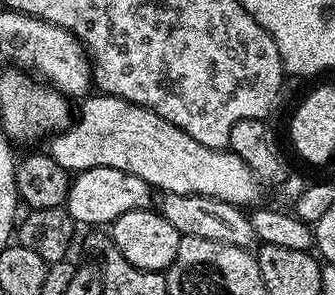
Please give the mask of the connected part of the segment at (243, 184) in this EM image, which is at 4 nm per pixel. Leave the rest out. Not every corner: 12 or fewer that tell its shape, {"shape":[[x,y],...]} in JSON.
{"shape":[[111,94],[87,97],[48,153],[158,192],[253,207],[263,187],[208,148]]}

